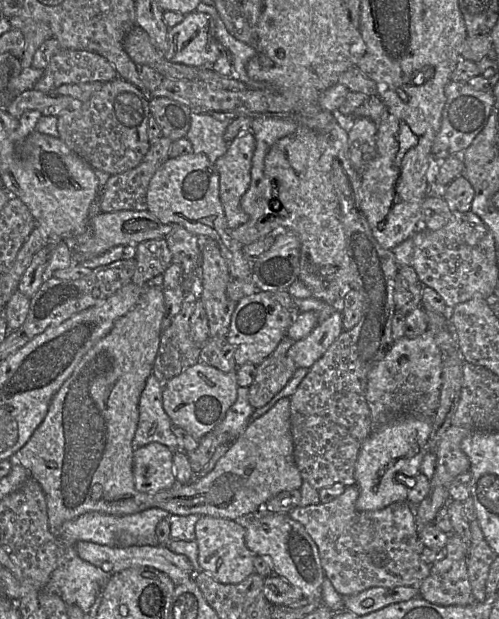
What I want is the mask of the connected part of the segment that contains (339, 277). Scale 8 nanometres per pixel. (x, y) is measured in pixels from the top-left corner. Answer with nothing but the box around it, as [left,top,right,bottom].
[264,125,350,304]

